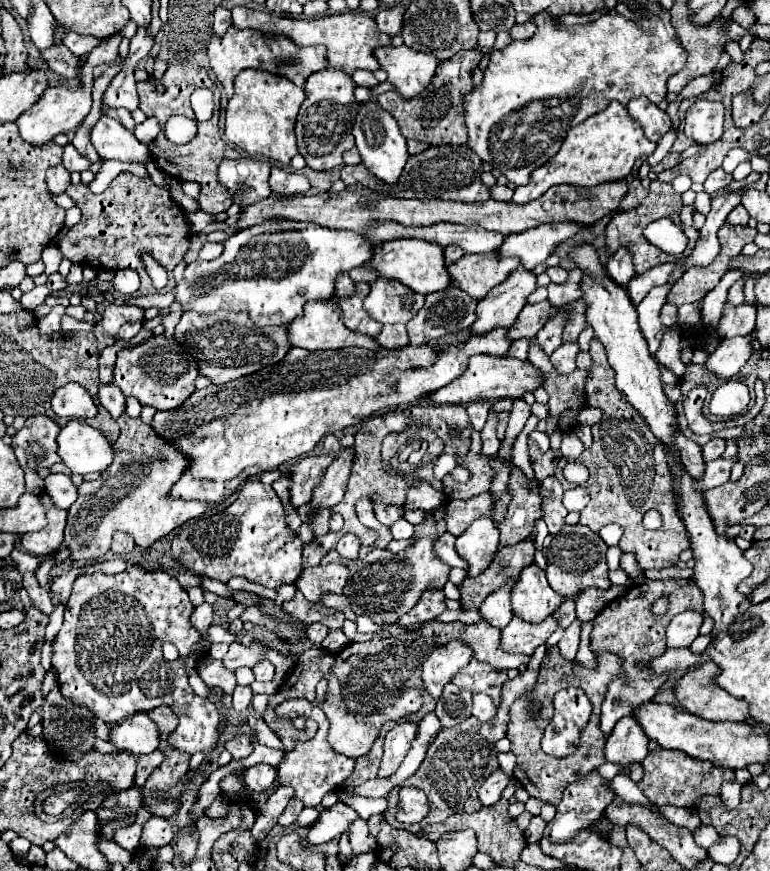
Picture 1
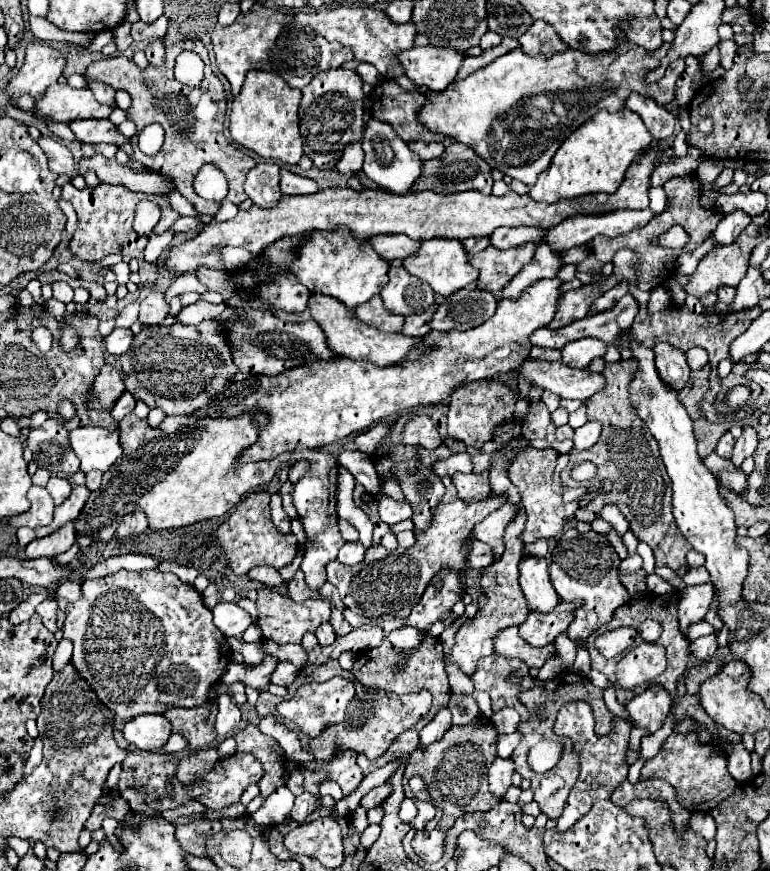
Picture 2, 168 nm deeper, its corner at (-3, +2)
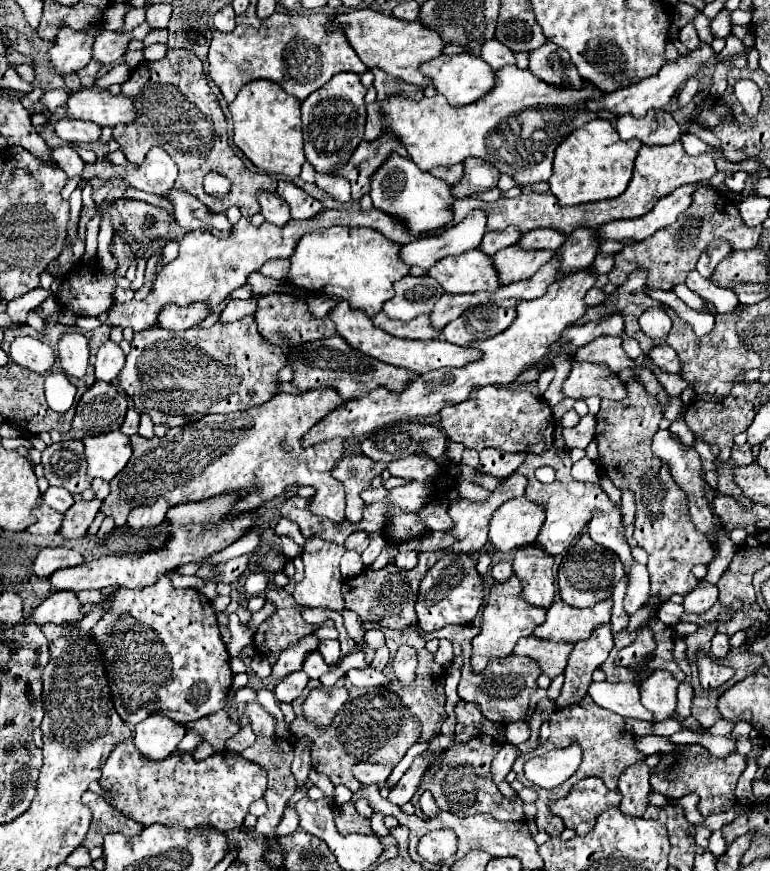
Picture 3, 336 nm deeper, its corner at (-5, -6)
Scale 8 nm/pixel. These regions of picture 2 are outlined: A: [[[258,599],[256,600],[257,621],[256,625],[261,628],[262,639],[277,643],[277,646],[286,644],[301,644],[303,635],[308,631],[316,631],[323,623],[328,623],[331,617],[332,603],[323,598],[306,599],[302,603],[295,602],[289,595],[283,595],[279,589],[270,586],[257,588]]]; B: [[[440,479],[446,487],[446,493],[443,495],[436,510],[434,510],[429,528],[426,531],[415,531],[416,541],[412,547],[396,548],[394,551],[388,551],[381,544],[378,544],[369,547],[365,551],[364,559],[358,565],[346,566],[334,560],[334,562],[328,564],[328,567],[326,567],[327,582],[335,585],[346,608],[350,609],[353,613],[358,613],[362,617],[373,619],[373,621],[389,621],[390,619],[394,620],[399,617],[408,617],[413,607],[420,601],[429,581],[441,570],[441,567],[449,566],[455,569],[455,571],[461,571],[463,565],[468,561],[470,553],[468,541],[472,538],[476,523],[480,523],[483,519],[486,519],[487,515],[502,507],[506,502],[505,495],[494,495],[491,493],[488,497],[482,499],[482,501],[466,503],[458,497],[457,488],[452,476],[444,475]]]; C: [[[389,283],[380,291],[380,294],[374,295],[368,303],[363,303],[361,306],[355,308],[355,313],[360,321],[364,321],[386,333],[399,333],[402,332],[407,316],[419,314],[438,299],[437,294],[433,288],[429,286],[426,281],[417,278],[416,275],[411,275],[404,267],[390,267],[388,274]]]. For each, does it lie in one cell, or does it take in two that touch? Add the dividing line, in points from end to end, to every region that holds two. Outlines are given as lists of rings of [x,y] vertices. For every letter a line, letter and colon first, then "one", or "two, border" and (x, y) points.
A: one
B: one
C: two, border (380, 294), (382, 303), (389, 310), (402, 314), (405, 317)

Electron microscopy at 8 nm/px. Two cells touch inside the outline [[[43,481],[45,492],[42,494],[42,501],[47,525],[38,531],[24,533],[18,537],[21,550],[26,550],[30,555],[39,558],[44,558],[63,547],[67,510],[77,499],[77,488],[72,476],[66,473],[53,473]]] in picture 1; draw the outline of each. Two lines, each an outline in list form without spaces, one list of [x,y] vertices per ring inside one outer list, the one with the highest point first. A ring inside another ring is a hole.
[[[66,473],[49,474],[44,481],[45,494],[59,509],[69,510],[77,499],[77,488],[72,481],[72,476]]]
[[[42,494],[42,501],[45,506],[47,525],[44,528],[24,533],[18,537],[18,544],[21,550],[26,550],[30,555],[44,558],[63,547],[64,528],[67,522],[67,510],[55,507],[47,494]]]

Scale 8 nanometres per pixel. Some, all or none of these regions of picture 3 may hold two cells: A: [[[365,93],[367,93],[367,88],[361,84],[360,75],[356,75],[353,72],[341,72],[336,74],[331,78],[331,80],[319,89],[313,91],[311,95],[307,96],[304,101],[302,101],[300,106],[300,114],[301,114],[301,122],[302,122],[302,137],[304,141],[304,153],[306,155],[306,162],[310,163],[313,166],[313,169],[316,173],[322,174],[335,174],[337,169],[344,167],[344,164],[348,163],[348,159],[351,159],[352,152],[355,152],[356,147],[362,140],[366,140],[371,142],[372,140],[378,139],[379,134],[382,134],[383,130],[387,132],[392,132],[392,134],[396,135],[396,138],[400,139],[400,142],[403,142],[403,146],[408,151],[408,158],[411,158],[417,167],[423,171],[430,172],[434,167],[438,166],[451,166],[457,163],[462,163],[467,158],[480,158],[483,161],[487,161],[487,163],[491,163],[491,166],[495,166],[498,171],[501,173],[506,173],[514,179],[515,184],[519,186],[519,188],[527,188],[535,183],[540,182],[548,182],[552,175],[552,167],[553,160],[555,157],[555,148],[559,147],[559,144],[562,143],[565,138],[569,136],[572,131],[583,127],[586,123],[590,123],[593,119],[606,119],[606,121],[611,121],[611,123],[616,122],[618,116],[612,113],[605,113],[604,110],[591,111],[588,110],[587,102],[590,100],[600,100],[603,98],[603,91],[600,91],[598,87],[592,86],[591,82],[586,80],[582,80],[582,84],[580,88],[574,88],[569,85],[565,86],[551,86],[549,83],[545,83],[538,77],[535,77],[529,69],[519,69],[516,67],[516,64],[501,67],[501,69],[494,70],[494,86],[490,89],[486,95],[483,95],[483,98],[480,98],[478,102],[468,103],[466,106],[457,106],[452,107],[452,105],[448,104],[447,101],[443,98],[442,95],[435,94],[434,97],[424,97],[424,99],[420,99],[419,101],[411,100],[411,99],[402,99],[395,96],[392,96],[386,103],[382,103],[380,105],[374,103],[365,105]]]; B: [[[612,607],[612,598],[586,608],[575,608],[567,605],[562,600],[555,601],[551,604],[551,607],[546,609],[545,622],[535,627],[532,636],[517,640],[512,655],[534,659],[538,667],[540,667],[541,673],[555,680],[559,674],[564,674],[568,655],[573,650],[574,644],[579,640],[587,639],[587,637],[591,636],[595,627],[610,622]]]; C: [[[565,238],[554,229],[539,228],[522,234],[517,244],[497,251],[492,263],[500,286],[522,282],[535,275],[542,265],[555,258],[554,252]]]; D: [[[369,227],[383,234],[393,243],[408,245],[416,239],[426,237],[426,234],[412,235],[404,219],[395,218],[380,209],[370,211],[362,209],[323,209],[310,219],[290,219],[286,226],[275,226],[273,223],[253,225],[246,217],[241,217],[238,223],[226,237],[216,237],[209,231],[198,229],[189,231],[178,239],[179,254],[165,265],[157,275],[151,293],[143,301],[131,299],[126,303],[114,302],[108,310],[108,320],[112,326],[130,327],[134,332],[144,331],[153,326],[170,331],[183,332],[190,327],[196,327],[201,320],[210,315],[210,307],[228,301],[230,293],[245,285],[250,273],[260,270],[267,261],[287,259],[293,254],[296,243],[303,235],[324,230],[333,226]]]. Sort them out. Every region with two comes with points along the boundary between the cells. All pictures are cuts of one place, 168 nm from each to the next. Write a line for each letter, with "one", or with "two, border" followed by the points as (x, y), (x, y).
A: two, border (366, 106), (363, 130), (364, 139)
B: two, border (532, 636), (553, 642), (570, 641), (573, 644)
C: two, border (516, 245), (524, 250), (546, 249), (553, 252)
D: two, border (210, 306), (200, 301), (188, 306), (168, 302), (158, 312), (156, 325)

